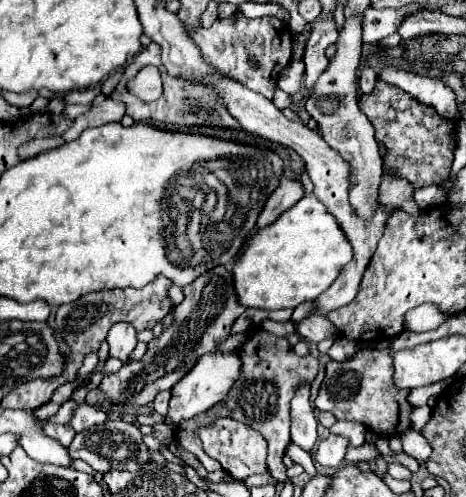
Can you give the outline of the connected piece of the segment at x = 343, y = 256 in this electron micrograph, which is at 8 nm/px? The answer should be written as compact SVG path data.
M305 166L300 170L300 182L306 194L304 198L286 210L274 224L258 230L248 238L248 248L238 256L234 266L234 288L238 294L238 302L246 308L262 308L262 310L282 310L296 308L302 302L312 302L318 298L340 274L340 270L352 260L352 246L348 244L344 232L340 232L340 224L332 220L332 214L320 204L314 196L313 185Z

